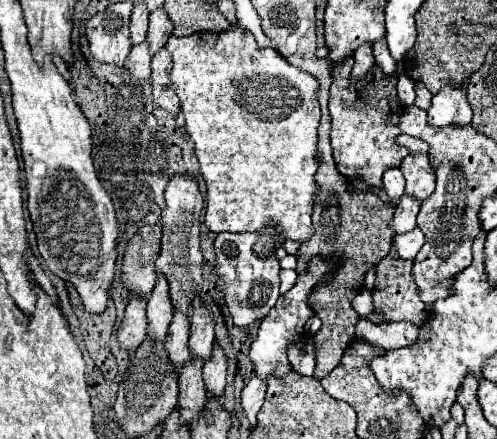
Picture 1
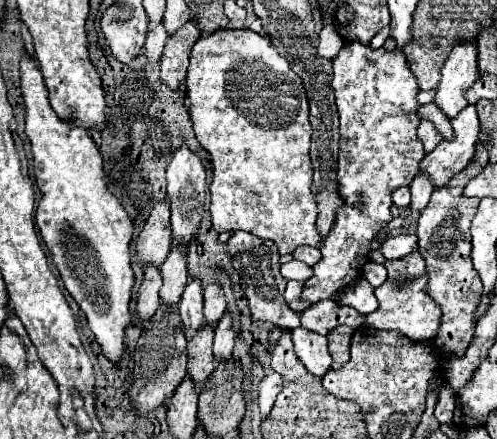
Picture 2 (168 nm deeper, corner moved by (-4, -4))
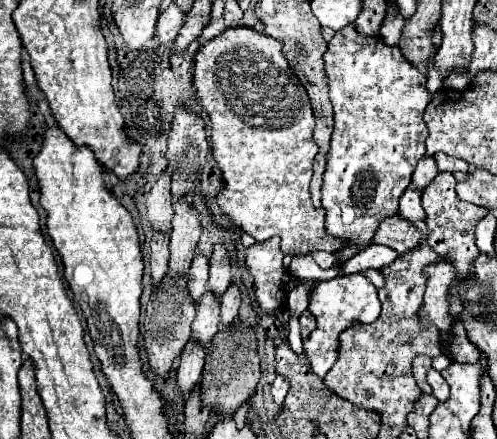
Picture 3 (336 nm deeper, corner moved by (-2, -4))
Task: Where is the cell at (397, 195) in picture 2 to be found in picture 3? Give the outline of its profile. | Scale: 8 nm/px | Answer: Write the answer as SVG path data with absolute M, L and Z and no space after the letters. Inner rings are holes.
M404 191L404 195L400 197L400 215L408 221L424 221L426 219L426 211L422 209L420 203L420 193L418 191Z

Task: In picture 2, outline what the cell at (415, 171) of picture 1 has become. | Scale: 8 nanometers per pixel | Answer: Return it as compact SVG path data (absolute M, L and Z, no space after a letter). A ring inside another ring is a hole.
M468 105L466 111L460 111L452 121L454 137L442 141L434 151L426 153L420 161L420 173L424 175L434 189L444 187L456 173L460 173L472 159L474 141L478 141L478 117L476 107Z

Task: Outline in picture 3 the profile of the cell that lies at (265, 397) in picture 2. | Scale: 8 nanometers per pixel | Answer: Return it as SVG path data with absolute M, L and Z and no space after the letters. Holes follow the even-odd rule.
M278 375L278 377L274 379L274 383L272 383L272 397L274 397L274 401L276 401L278 405L284 403L284 397L286 397L288 389L290 389L288 379L282 377L282 375Z

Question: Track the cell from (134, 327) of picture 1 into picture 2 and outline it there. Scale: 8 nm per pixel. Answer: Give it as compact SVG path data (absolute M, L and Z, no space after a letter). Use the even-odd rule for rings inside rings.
M148 265L146 273L144 273L144 283L136 297L136 313L138 313L140 323L150 321L152 315L156 313L156 309L160 307L160 297L158 297L158 289L162 285L160 281L162 281L160 271L156 267Z

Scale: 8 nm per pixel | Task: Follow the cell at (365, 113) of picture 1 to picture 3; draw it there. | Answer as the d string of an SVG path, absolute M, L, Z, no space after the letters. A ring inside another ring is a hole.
M354 23L346 25L344 29L340 29L332 41L328 43L328 49L324 53L324 71L326 71L326 77L328 77L328 87L330 87L330 103L334 107L334 131L332 131L332 145L330 145L330 151L326 155L326 171L324 171L324 185L322 185L322 207L326 209L326 231L334 237L340 237L340 239L346 239L348 245L360 245L360 249L366 249L370 245L370 239L376 231L376 227L390 215L396 215L398 213L398 199L400 195L406 191L406 187L410 185L410 179L412 179L412 173L416 169L416 163L424 157L426 153L426 147L424 147L424 141L428 137L428 127L422 119L424 115L424 107L428 105L428 99L430 99L430 93L426 89L426 75L420 73L416 67L412 67L400 53L398 47L390 47L386 43L380 41L378 35L372 35L372 37L364 37L356 31Z

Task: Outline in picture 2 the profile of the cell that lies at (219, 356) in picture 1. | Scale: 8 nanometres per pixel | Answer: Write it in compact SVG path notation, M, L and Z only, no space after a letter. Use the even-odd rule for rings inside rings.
M226 313L216 329L214 329L214 359L216 361L230 361L234 347L234 331L232 331L232 317Z

